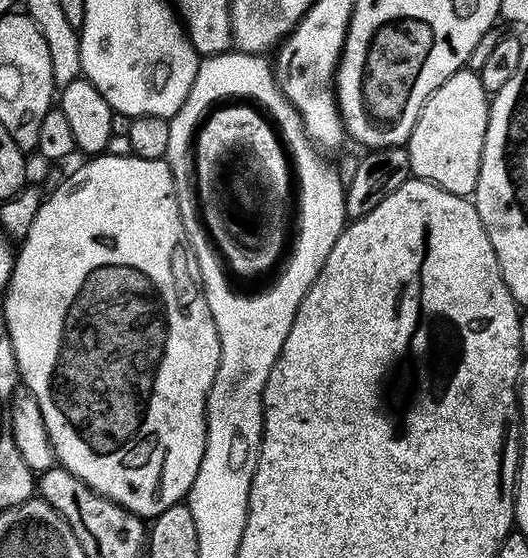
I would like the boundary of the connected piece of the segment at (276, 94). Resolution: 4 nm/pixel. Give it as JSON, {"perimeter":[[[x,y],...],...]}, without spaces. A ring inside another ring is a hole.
{"perimeter":[[[224,52],[204,57],[197,68],[197,76],[193,80],[193,88],[189,88],[189,96],[185,96],[185,102],[175,113],[174,121],[180,124],[192,122],[199,118],[199,110],[203,110],[206,102],[211,98],[219,98],[219,94],[255,94],[255,98],[263,98],[271,110],[275,110],[275,118],[283,122],[283,131],[291,142],[291,150],[295,150],[295,158],[299,163],[307,160],[307,150],[312,149],[313,143],[303,131],[303,121],[291,102],[279,90],[275,83],[275,71],[272,63],[262,54],[244,54],[242,52]]]}

